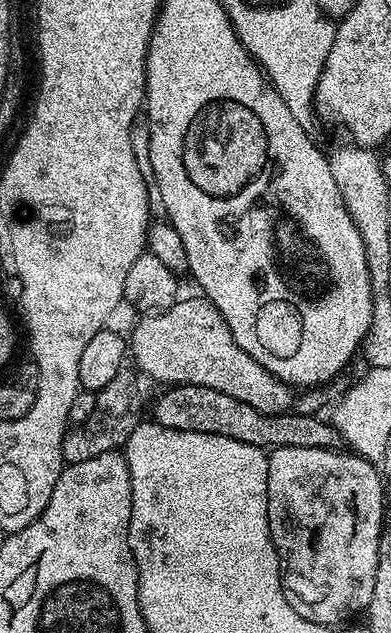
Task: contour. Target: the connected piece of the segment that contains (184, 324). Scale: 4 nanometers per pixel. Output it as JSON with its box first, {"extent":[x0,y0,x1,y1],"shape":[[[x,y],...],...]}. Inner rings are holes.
{"extent":[130,298,293,416],"shape":[[[180,298],[164,312],[145,315],[130,334],[130,354],[136,358],[135,367],[141,373],[144,371],[150,379],[157,380],[162,384],[160,386],[210,386],[210,390],[222,390],[222,394],[230,394],[230,398],[238,398],[238,402],[246,402],[246,406],[252,406],[254,410],[267,416],[280,416],[293,407],[293,389],[283,384],[274,374],[267,372],[258,362],[254,362],[254,358],[250,358],[250,354],[246,354],[246,350],[242,350],[242,346],[234,342],[222,314],[203,298]]]}

